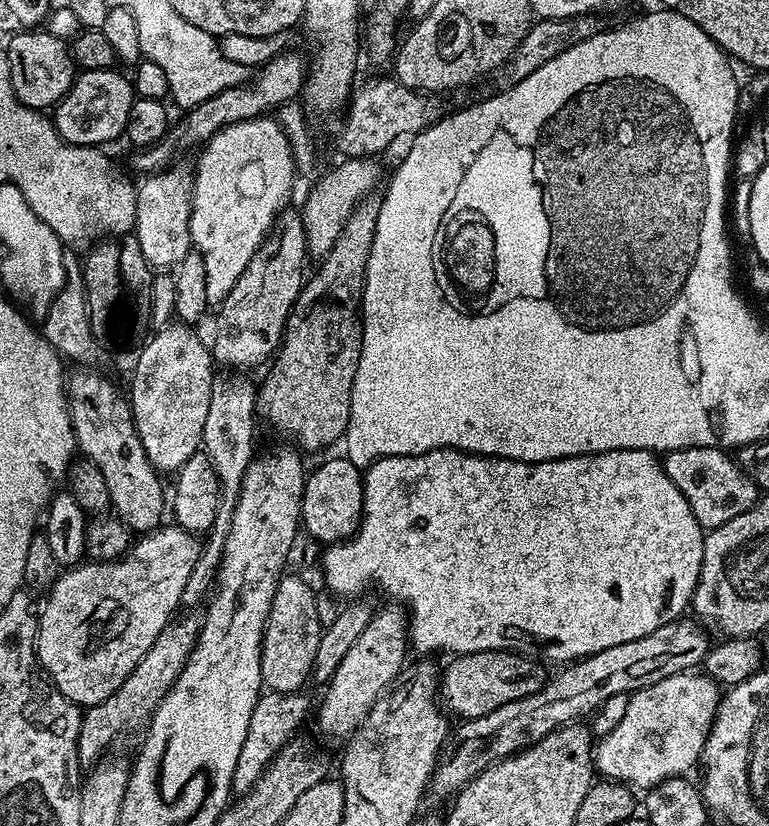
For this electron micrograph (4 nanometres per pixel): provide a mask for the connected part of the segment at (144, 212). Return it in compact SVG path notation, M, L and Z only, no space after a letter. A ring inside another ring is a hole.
M169 166L162 172L145 175L136 190L134 235L138 246L142 246L143 263L156 268L152 270L176 270L188 252L193 251L190 214L194 172L191 167L176 167Z

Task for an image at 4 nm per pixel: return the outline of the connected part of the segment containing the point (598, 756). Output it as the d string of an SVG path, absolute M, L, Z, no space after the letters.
M692 670L679 672L670 678L662 678L662 682L654 682L654 686L638 689L629 695L629 706L622 722L610 733L599 737L594 748L595 771L601 777L614 780L618 784L627 784L636 790L649 790L663 780L683 777L690 773L688 771L695 764L697 767L701 763L706 738L712 729L721 699L721 685Z

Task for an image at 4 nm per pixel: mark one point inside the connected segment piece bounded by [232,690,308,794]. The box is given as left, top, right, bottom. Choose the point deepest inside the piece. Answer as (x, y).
(277, 716)

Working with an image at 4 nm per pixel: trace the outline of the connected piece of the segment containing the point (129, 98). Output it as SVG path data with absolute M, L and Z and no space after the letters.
M115 67L102 70L84 70L73 80L70 90L55 105L54 123L56 133L67 144L87 144L89 146L108 146L111 140L125 135L130 106L134 99L134 84Z

